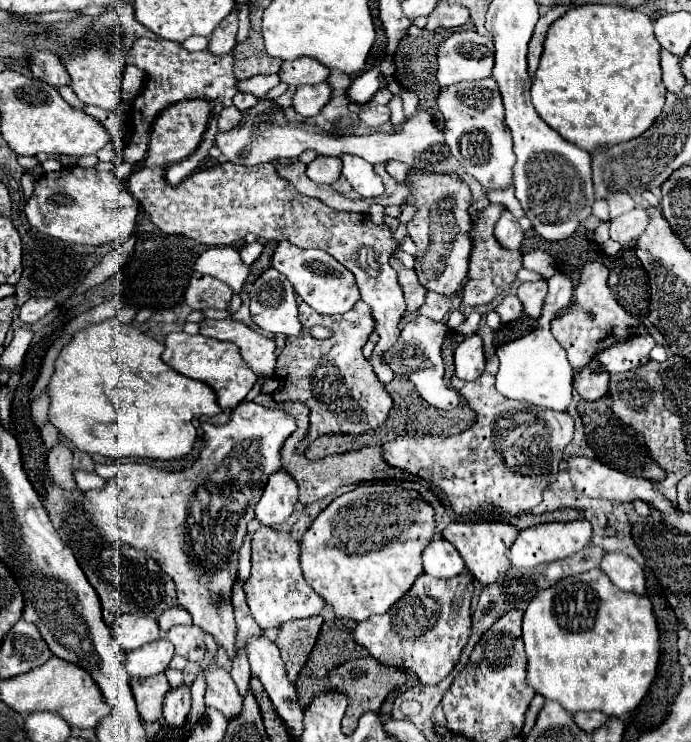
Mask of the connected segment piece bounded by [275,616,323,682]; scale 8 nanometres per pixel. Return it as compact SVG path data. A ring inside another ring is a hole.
M311 616L311 618L303 618L303 620L289 620L281 626L281 632L279 632L275 644L281 650L287 678L291 682L295 682L307 656L311 654L321 624L323 624L323 616Z

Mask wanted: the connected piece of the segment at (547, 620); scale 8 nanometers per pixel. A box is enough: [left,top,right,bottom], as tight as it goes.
[522,570,659,716]

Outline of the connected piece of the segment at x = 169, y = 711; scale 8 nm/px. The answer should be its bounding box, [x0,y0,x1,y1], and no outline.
[163,684,191,726]

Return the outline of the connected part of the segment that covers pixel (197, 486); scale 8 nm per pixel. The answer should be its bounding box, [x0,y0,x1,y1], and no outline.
[85,402,295,660]

